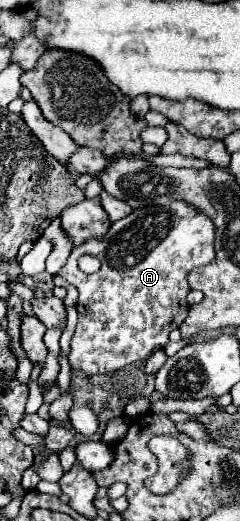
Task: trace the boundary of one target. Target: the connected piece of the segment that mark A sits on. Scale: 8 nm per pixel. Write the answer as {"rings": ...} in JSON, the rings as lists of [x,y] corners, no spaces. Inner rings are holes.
{"rings":[[[173,199],[167,205],[135,209],[131,215],[115,221],[101,239],[91,237],[83,245],[75,247],[59,273],[63,279],[67,279],[79,289],[79,301],[75,305],[79,321],[75,327],[75,335],[71,339],[71,355],[69,355],[71,369],[87,375],[111,373],[129,363],[143,361],[153,351],[163,349],[169,341],[169,333],[177,329],[187,317],[189,309],[189,303],[185,301],[189,293],[187,273],[215,259],[213,241],[215,241],[213,221],[205,213],[201,211],[197,213],[197,209],[191,203]],[[85,253],[101,259],[103,265],[97,273],[87,275],[79,271],[77,259]]]}

